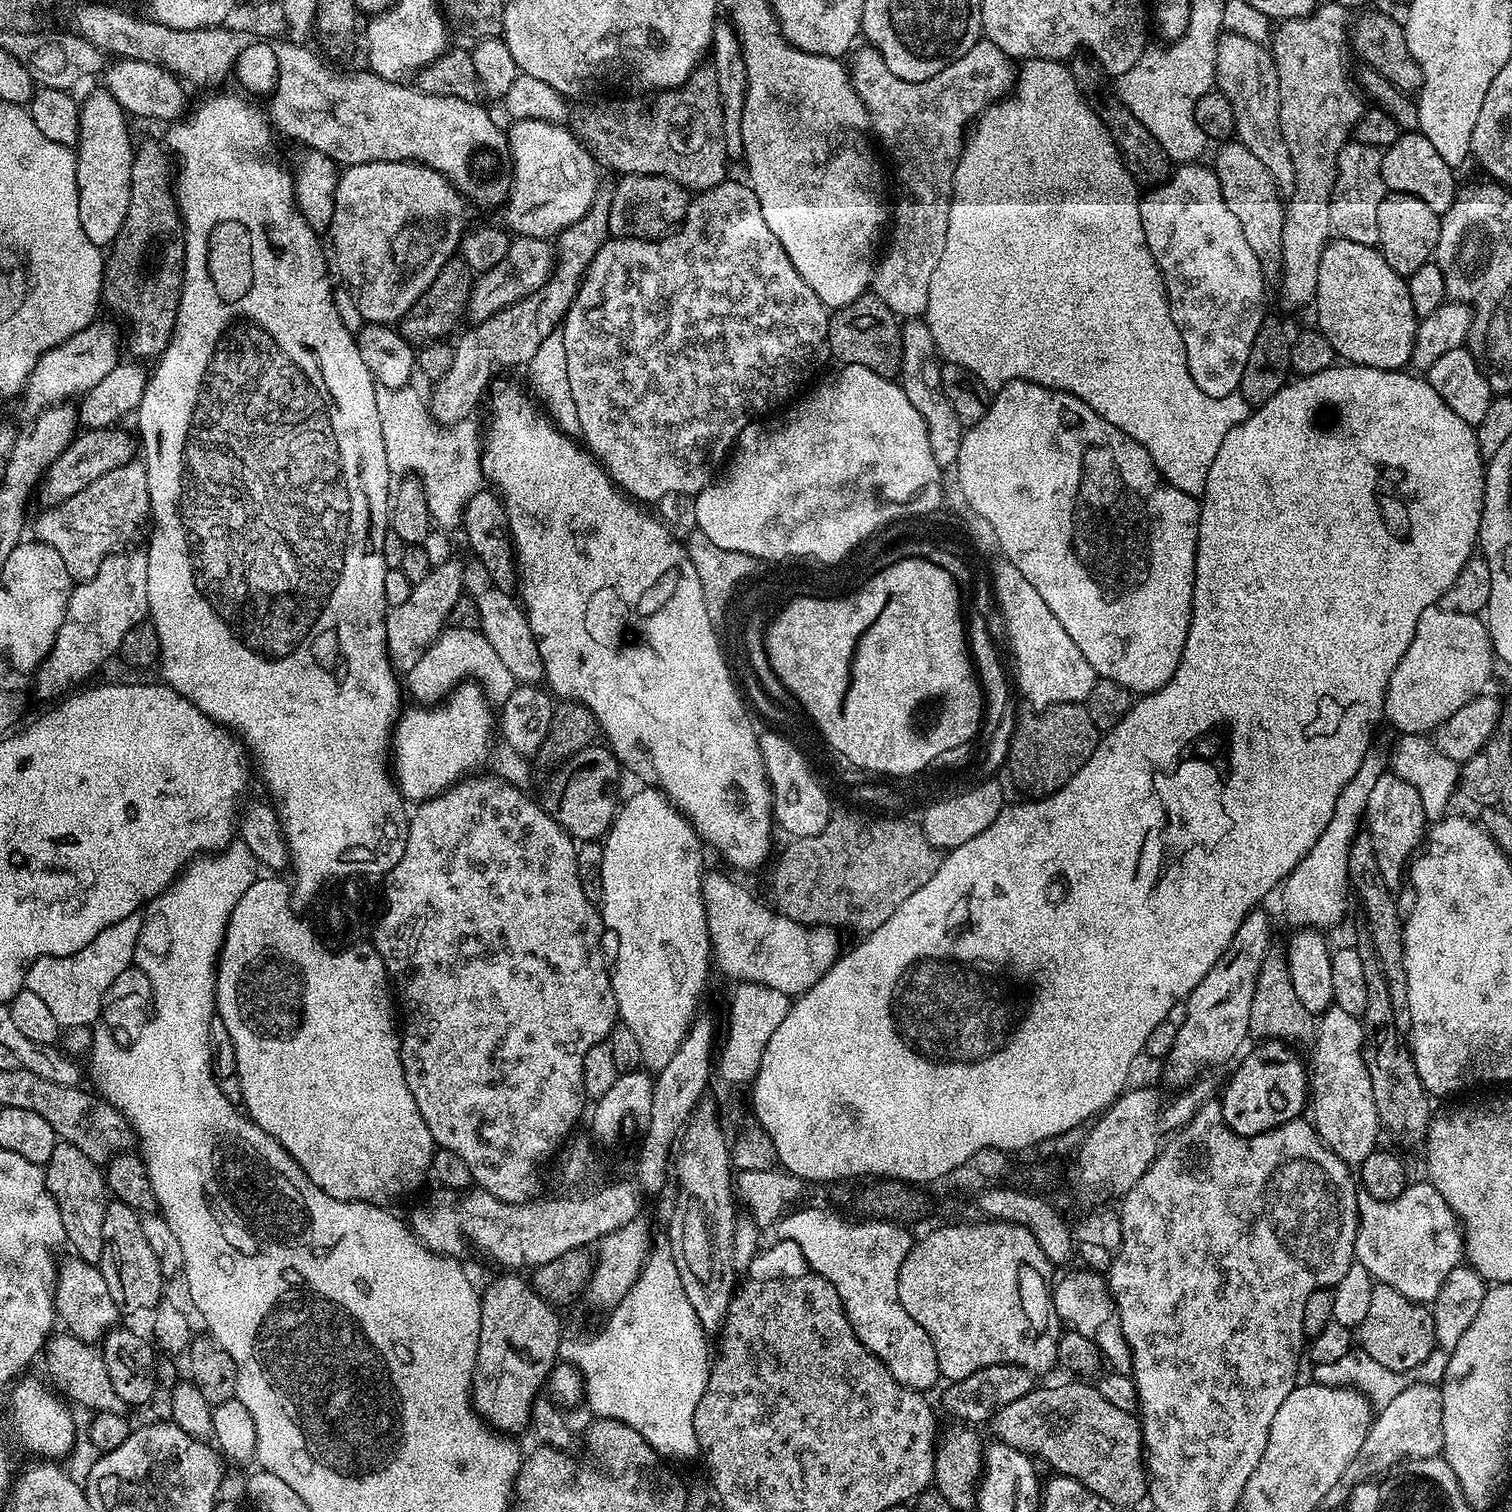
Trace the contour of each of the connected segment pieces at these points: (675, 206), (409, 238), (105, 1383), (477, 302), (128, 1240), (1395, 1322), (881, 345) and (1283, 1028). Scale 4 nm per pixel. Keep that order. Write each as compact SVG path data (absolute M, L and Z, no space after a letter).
M621 175L620 180L616 184L616 189L612 192L612 201L606 204L606 211L608 215L608 230L609 233L617 240L658 240L661 236L667 236L669 232L673 231L684 220L684 215L688 213L688 206L690 203L690 193L688 189L682 187L678 182L674 182L665 176L626 176Z
M379 160L378 162L350 164L339 173L330 225L333 252L331 255L334 257L335 271L336 268L340 271L341 278L348 283L348 288L352 291L353 298L356 299L356 308L360 311L361 321L392 326L404 319L404 315L414 306L414 302L418 302L418 298L422 298L422 294L426 294L426 290L434 282L434 278L438 278L438 274L447 266L448 261L457 255L460 242L466 235L464 204L466 205L465 197L457 192L455 186L442 173L425 164L418 164L415 160Z
M53 1333L45 1343L42 1356L46 1360L46 1370L53 1387L73 1403L82 1404L94 1412L123 1413L126 1405L124 1400L114 1394L109 1370L106 1367L103 1351L72 1334Z
M516 236L508 245L506 258L502 258L502 262L494 266L494 270L481 272L473 279L472 293L468 299L467 319L473 325L480 324L503 308L516 304L546 284L553 274L553 269L554 248L547 239Z
M112 1200L108 1203L103 1223L103 1254L98 1270L101 1270L101 1281L109 1287L110 1298L121 1313L148 1309L151 1311L159 1305L163 1297L161 1294L164 1275L142 1230L140 1217L130 1205Z
M1377 1283L1370 1294L1370 1307L1358 1329L1358 1344L1383 1371L1413 1373L1437 1347L1431 1307L1417 1304L1398 1294L1398 1290Z
M875 294L859 296L845 308L835 309L828 321L828 351L841 365L857 364L874 370L874 374L895 377L902 362L901 321Z
M1269 951L1263 966L1259 970L1258 982L1255 983L1255 992L1250 1002L1249 1037L1257 1041L1282 1040L1297 1042L1296 1040L1315 1041L1317 1017L1299 1001L1298 994L1294 991L1294 984L1290 980L1287 957L1280 951Z

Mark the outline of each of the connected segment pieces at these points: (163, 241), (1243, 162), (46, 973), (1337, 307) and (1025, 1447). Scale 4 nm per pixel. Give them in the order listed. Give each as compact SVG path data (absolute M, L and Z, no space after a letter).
M148 140L144 145L135 149L132 158L132 169L130 170L130 207L126 210L126 222L122 222L122 230L118 230L115 240L110 245L110 251L107 253L104 262L104 291L102 293L102 304L106 309L109 308L121 321L128 323L128 332L126 328L126 348L136 356L159 357L166 349L168 343L172 341L172 334L176 331L176 315L180 309L180 291L184 289L184 222L181 217L178 206L176 205L176 194L174 191L174 168L168 165L170 160L169 153L163 147L160 148L154 141Z
M1224 142L1216 152L1214 171L1220 183L1222 198L1230 206L1234 218L1242 225L1242 234L1250 242L1258 262L1264 271L1265 281L1279 281L1282 270L1282 226L1284 225L1285 203L1276 190L1276 183L1266 174L1266 166L1250 154L1246 145L1239 142Z
M134 911L114 925L108 926L106 930L100 931L80 951L64 956L40 956L27 970L25 987L46 1003L62 1028L93 1025L92 1022L101 1017L102 1000L110 984L131 967L135 959L142 920L143 915Z
M1339 238L1329 239L1322 250L1322 262L1318 262L1315 308L1315 327L1328 339L1341 361L1391 372L1403 369L1411 361L1418 317L1414 302L1410 302L1408 281L1390 270L1386 258L1375 247Z
M1088 1382L1056 1384L1053 1388L1033 1387L1030 1394L1022 1394L1010 1406L998 1410L990 1421L990 1427L997 1441L1014 1446L1019 1452L1026 1452L1037 1461L1045 1460L1053 1473L1069 1476L1094 1494L1106 1498L1106 1502L1124 1510L1127 1504L1136 1504L1148 1495L1148 1469L1144 1455L1144 1432L1139 1419L1133 1413L1120 1410L1099 1394L1096 1386Z

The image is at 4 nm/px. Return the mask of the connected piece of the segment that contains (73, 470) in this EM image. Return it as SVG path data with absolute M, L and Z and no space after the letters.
M120 426L89 428L81 431L72 437L70 446L66 446L66 450L62 450L62 454L58 454L50 462L48 469L41 476L38 485L41 505L60 504L78 490L90 486L90 482L94 482L94 478L102 478L102 474L110 474L110 470L128 464L137 455L137 452L138 444L133 433L131 436L130 433L123 432Z

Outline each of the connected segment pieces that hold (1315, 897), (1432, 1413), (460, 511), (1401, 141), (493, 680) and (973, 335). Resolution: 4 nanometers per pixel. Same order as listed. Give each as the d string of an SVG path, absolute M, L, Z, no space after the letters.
M1373 746L1366 750L1366 758L1362 758L1362 763L1358 765L1358 771L1354 773L1354 778L1350 778L1350 782L1346 782L1346 786L1342 786L1342 794L1338 794L1338 802L1334 806L1334 814L1330 814L1330 822L1326 826L1326 830L1322 830L1318 842L1314 842L1310 854L1306 854L1306 858L1302 858L1302 862L1298 862L1296 869L1282 882L1284 912L1293 920L1293 925L1315 926L1317 929L1327 930L1326 928L1331 924L1336 924L1343 918L1344 907L1348 904L1348 896L1350 900L1350 885L1348 883L1350 842L1356 837L1356 833L1361 831L1362 817L1367 813L1370 794L1374 791L1378 778L1382 778L1382 774L1389 764L1390 756L1385 749L1383 752L1379 746Z
M1409 1383L1398 1395L1389 1397L1386 1406L1373 1417L1370 1430L1362 1447L1354 1456L1338 1484L1326 1490L1323 1507L1343 1509L1348 1502L1349 1491L1363 1481L1385 1475L1406 1459L1417 1460L1439 1456L1443 1453L1442 1396L1435 1384Z
M413 386L403 388L377 387L376 402L378 404L378 423L382 425L382 442L386 445L386 466L389 473L415 474L424 487L426 506L432 515L433 525L440 530L459 529L464 523L464 507L474 494L482 491L486 477L482 468L468 468L480 460L482 442L460 442L460 428L456 424L441 426L429 411L429 401L425 393L420 393Z
M1419 131L1404 132L1397 140L1383 149L1380 157L1382 166L1382 182L1389 193L1401 192L1414 198L1422 198L1430 210L1443 213L1450 210L1456 201L1458 187L1454 168L1442 160L1438 150L1430 146L1427 138L1420 135Z
M448 626L428 647L426 654L418 658L418 666L414 666L406 674L406 688L420 699L417 701L421 705L432 706L443 701L459 684L471 680L483 688L485 696L496 706L503 706L506 698L510 698L510 694L518 686L509 668L505 667L500 655L497 655L497 651L490 646L481 631Z
M1059 60L1023 61L1011 93L976 117L964 152L956 164L946 246L942 249L942 258L938 258L934 274L930 274L930 298L922 319L930 334L934 334L934 346L941 361L970 370L970 374L978 377L990 390L998 390L1012 380L1029 380L1056 392L1069 392L1082 398L1082 402L1106 418L1106 422L1118 426L1118 430L1144 447L1167 484L1182 490L1182 494L1200 498L1206 490L1206 474L1210 474L1218 446L1222 446L1226 434L1230 434L1234 426L1246 422L1250 405L1239 391L1226 394L1226 398L1210 398L1210 394L1198 390L1198 382L1194 382L1188 369L1182 334L1178 326L1174 326L1174 318L1170 318L1164 279L1154 262L1154 254L1150 254L1150 246L1146 246L1146 234L1142 234L1141 199L1138 185L1130 178L1126 166L1122 166L1122 158L1106 126L1102 126L1098 114L1094 114L1074 82L1071 67Z

